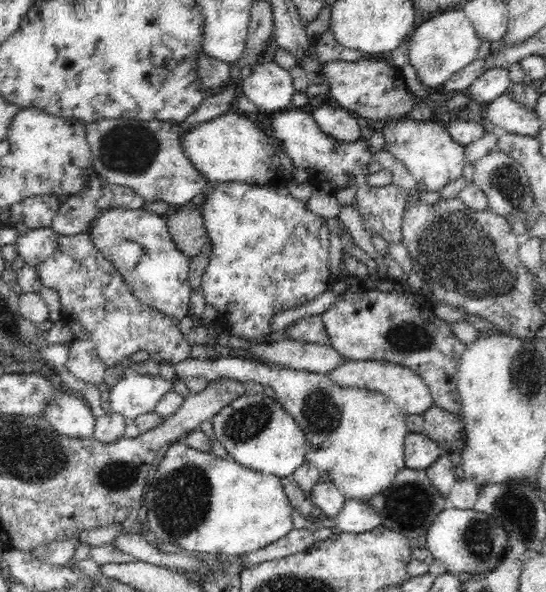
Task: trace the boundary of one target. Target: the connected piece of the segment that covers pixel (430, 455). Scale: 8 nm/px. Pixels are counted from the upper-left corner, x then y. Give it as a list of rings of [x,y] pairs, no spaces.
[[[413,432],[406,435],[404,450],[406,468],[423,471],[431,467],[443,453],[430,437]]]

